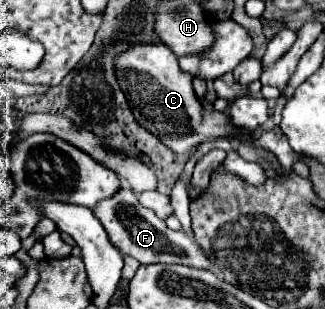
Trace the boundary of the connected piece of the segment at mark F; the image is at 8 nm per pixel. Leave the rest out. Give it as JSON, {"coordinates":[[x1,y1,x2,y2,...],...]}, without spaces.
{"coordinates":[[122,187,120,193,116,193,116,197,100,201,94,215,100,219,112,243,120,249,122,255,130,255,144,265,178,263,196,269,212,269,212,263,208,261,204,251,184,231,170,231,162,219,158,219,154,213,150,213,150,209,138,203,138,195,132,193,128,187]]}

